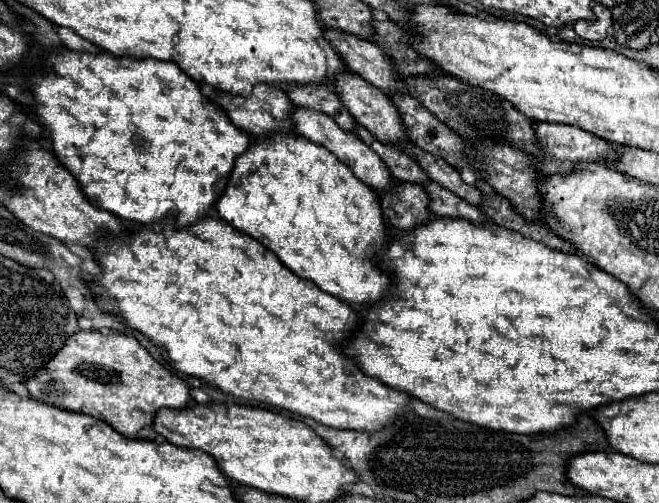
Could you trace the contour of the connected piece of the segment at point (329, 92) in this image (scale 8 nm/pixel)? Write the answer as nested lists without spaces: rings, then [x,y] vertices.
[[[300,86],[300,90],[286,90],[288,98],[296,102],[300,108],[316,110],[322,114],[328,114],[338,122],[338,126],[346,132],[356,132],[358,122],[348,112],[348,108],[342,104],[338,94],[328,86]]]

